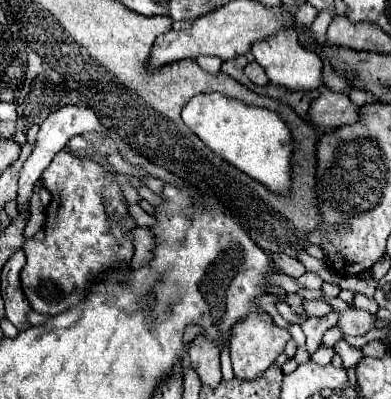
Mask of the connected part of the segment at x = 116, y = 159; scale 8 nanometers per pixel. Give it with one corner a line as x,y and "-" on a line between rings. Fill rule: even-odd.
114,152
112,155
109,155
107,160
118,173
131,175
137,178
148,176
148,174
146,174
141,168
127,163
118,152

